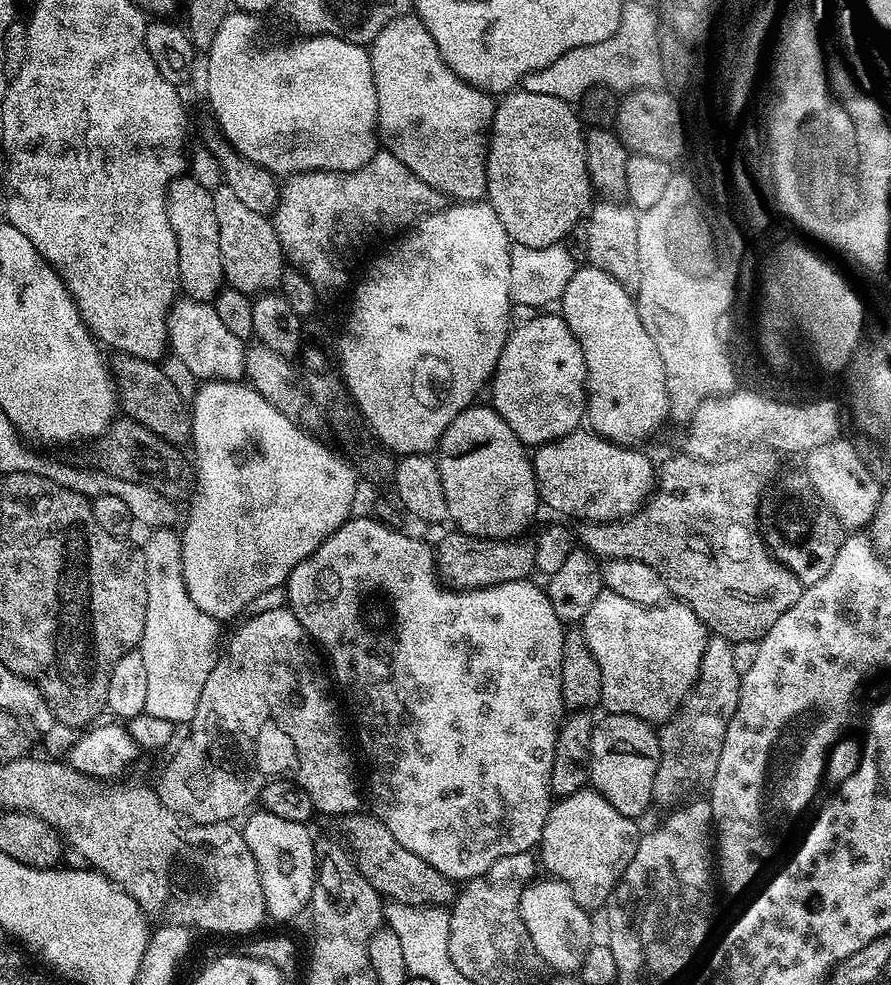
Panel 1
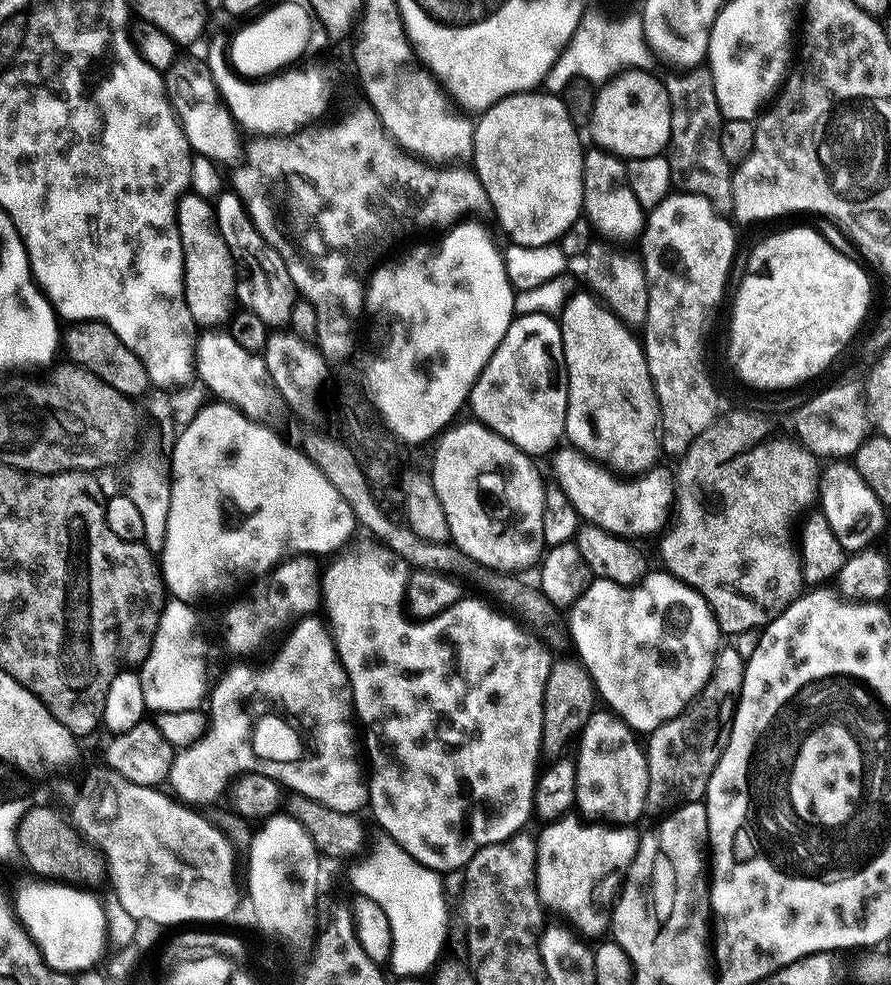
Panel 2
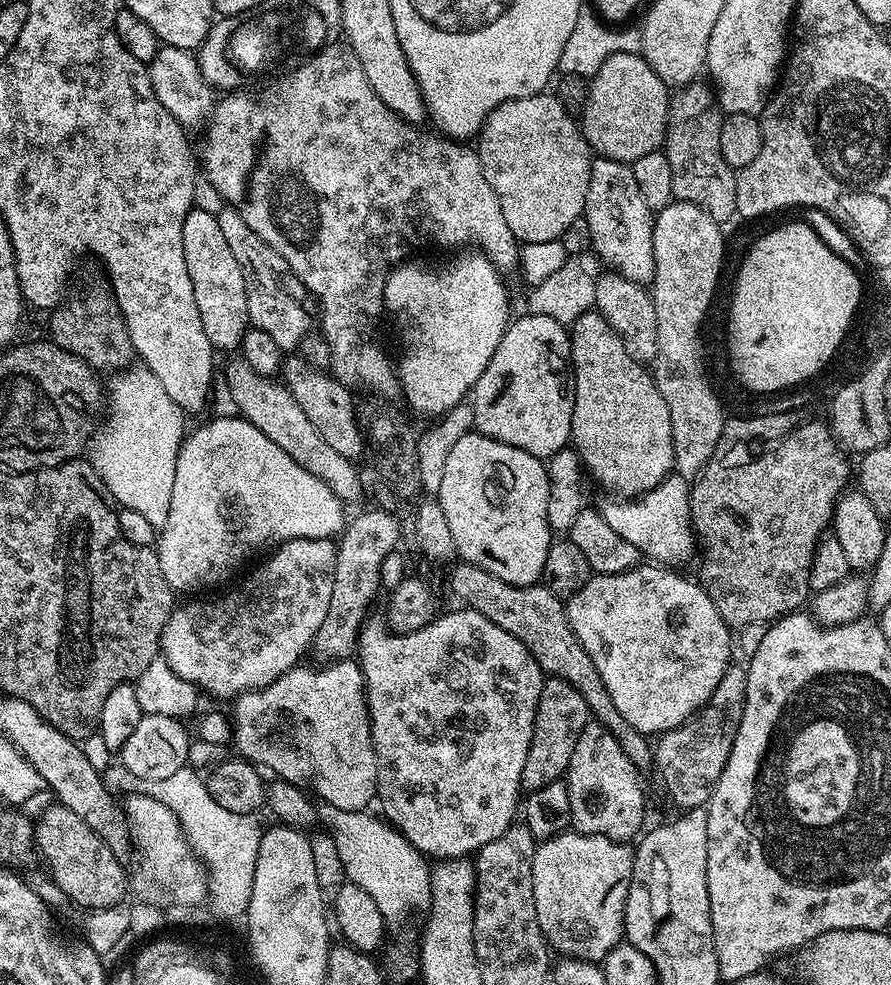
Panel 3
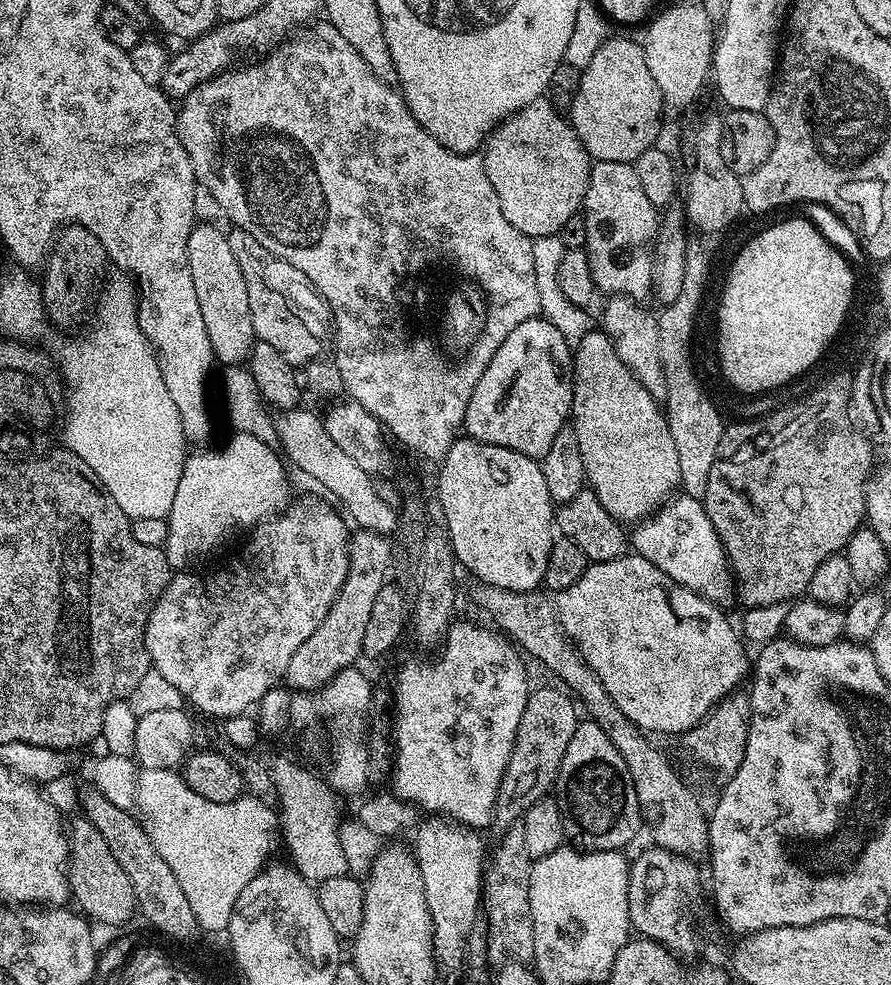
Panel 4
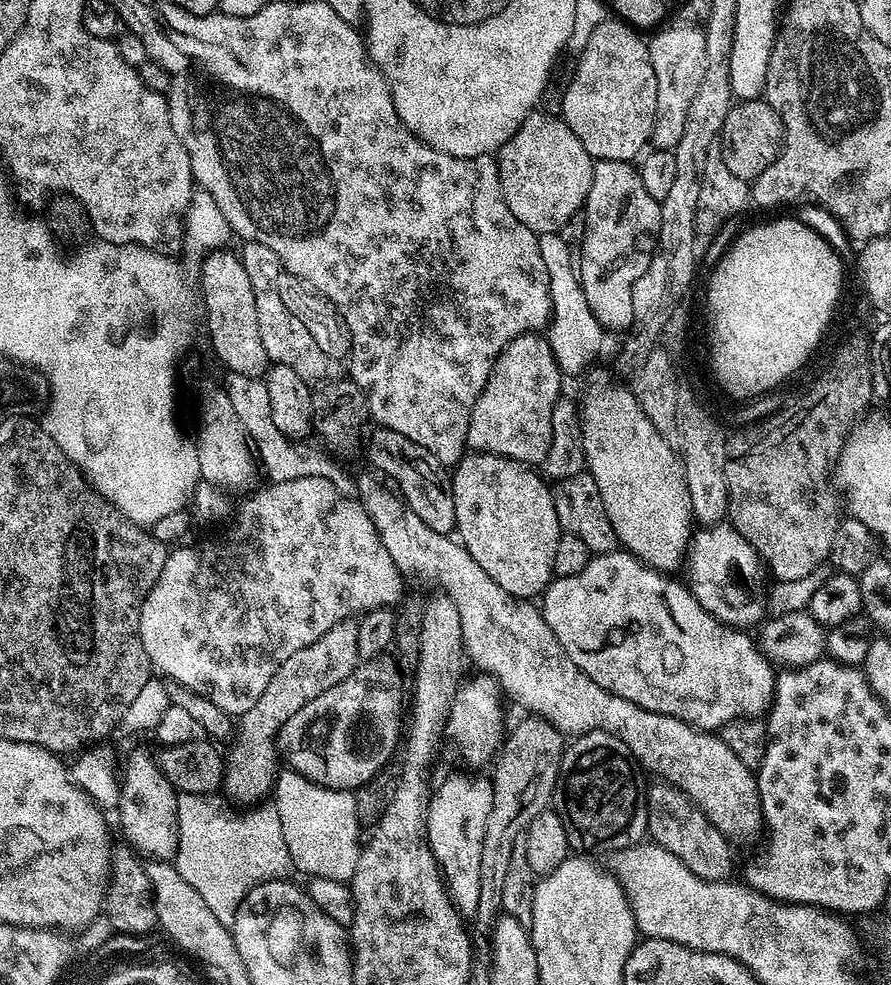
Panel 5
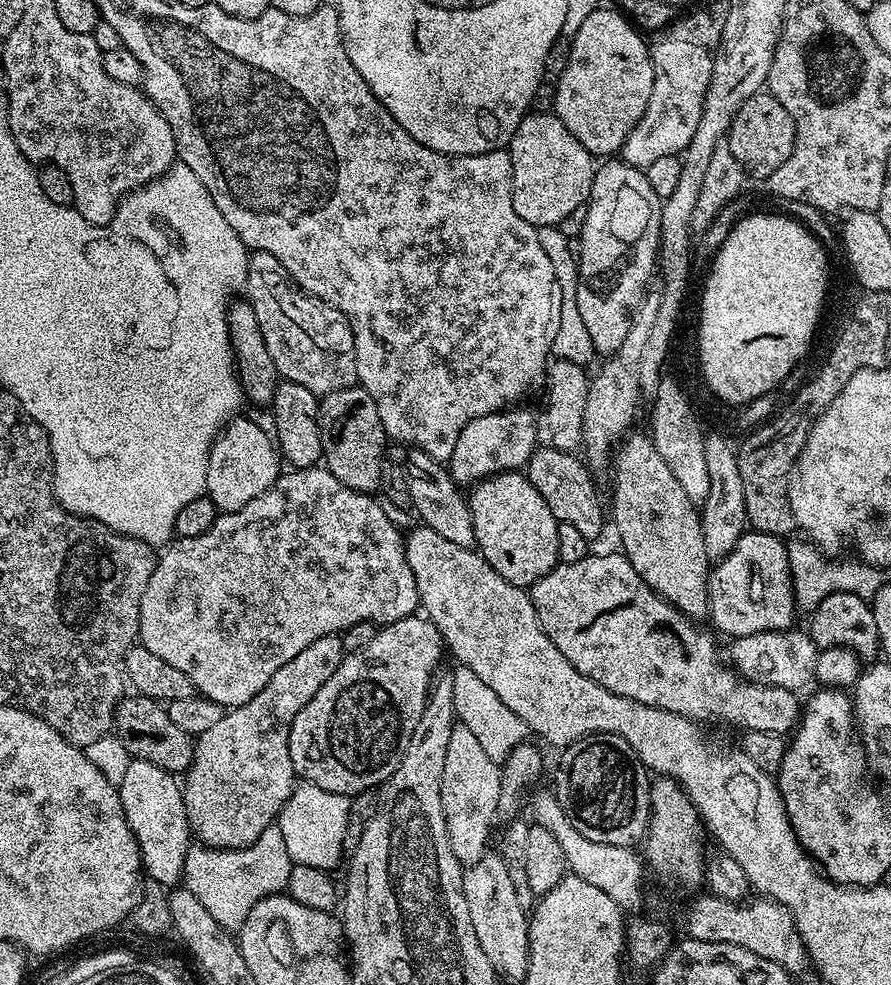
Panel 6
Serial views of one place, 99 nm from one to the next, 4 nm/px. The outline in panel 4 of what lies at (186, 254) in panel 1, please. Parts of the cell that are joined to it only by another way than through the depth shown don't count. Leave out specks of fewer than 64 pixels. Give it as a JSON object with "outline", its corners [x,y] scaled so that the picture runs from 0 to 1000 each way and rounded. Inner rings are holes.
{"outline":[[[238,225],[221,226],[211,243],[211,269],[239,362],[251,372],[273,371],[282,361],[288,343],[281,319],[281,303],[276,303],[276,286],[267,262],[263,262],[263,254],[258,254],[253,232],[241,231]]]}

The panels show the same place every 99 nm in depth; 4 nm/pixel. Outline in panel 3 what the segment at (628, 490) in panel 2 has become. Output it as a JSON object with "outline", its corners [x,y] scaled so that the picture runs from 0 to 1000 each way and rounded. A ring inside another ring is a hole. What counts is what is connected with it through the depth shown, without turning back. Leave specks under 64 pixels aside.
{"outline":[[[758,481],[747,486],[734,497],[713,506],[682,506],[671,519],[680,531],[688,536],[707,554],[718,560],[719,565],[730,568],[741,575],[763,575],[783,556],[780,539],[777,535],[777,501],[774,489]]]}

